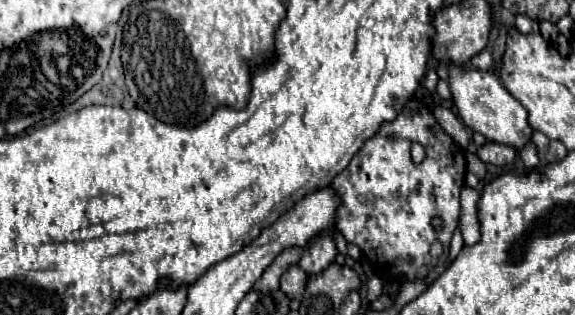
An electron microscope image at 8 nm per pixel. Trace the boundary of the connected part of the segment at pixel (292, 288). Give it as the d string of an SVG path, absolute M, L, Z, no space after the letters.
M295 264L295 266L289 266L287 272L281 276L281 290L291 296L291 298L297 298L303 288L305 288L305 282L307 282L307 274Z

